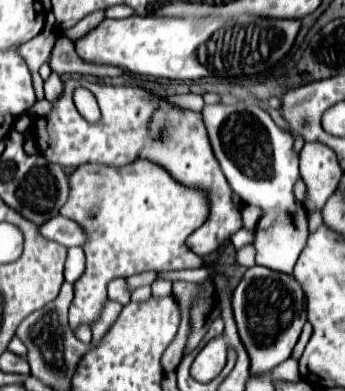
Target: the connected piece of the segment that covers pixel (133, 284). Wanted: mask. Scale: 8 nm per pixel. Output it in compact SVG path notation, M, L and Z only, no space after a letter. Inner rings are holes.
M143 272L143 274L131 276L128 283L129 290L132 292L140 286L153 284L155 276L157 276L155 272Z

